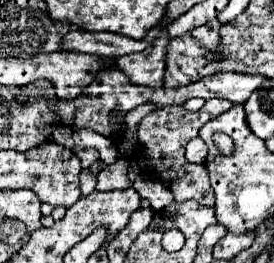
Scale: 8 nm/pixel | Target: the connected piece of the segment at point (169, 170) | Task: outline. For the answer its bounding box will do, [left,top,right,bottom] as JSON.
[128,98,232,206]

